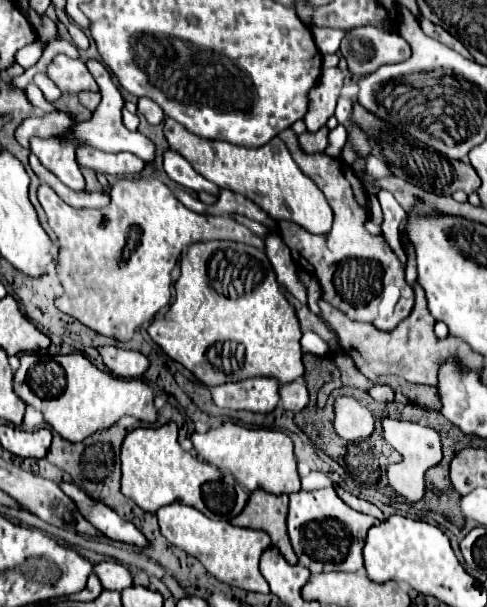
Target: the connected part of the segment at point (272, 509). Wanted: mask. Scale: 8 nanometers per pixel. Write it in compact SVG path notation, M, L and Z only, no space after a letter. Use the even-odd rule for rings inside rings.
M255 490L249 496L247 506L239 516L231 520L233 526L243 526L243 528L253 528L253 530L263 530L271 536L273 546L281 550L285 560L289 564L297 564L297 556L291 548L289 536L287 536L287 508L289 508L289 496L281 494L269 494L265 490Z

